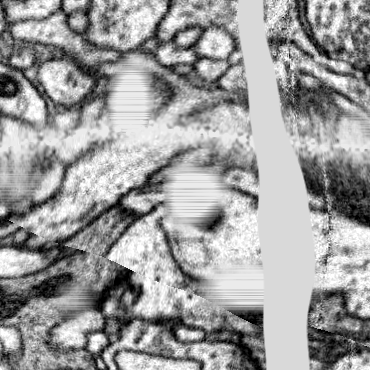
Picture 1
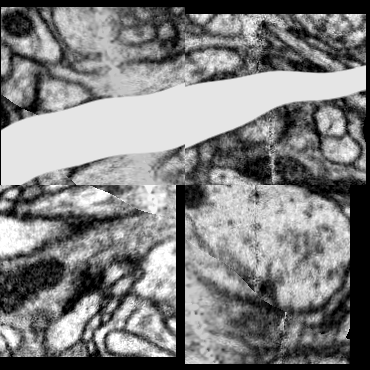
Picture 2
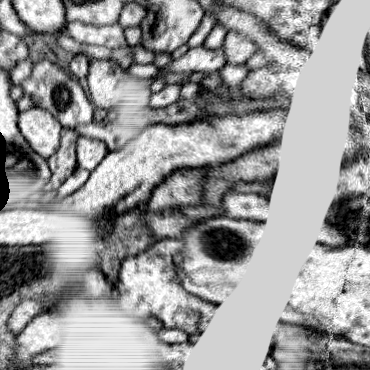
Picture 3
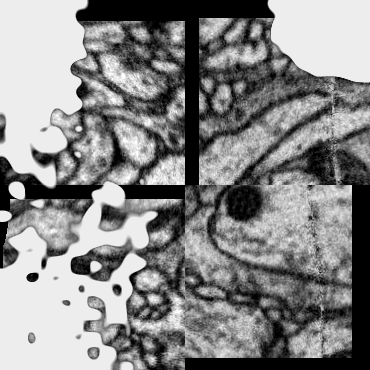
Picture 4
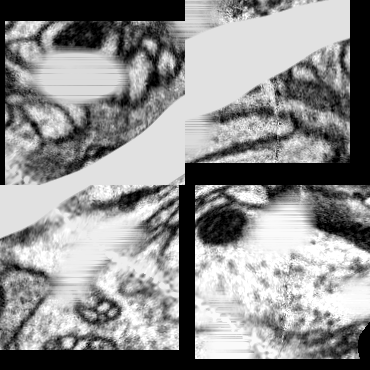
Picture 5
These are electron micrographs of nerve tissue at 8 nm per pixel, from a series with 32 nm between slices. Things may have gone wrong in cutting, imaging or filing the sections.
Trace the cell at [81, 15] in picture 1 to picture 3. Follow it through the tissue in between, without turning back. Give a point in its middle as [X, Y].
[134, 37]

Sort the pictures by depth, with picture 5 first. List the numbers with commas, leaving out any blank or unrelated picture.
5, 4, 3, 2, 1

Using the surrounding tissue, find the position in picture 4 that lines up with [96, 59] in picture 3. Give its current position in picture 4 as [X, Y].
[104, 55]

